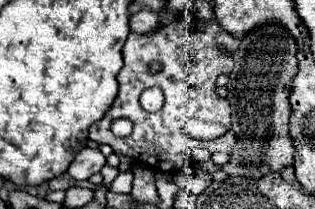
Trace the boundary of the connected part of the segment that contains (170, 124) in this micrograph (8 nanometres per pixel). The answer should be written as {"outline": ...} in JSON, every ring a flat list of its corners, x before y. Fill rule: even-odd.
{"outline":[[181,16,181,19,178,18,177,21,161,19,161,27,149,35,131,33,127,37,125,47,123,47,123,67,117,75,119,95,113,107,105,113,105,117,91,125,89,139,97,143,107,143,109,147,113,147,117,155,131,157,163,173,181,171,191,159,193,147,205,147,209,153,233,151,233,145,235,145,233,133,225,133,217,139,195,139,185,127,189,127,193,119,201,119,201,121,221,123,229,129,231,105,227,99,217,95,215,79,233,69,231,55,237,49,239,39,227,33,217,21,196,20,194,28,192,29,192,24,188,24],[217,45,223,45,225,53,217,51],[153,61,159,61,163,65,163,71,157,75,151,75,147,71,147,65,151,65],[147,87,159,87,165,93,165,105,157,113,147,113,139,105,139,95],[119,117,127,117,133,121,133,133,127,139,119,139,111,133,111,119,119,119]]}

